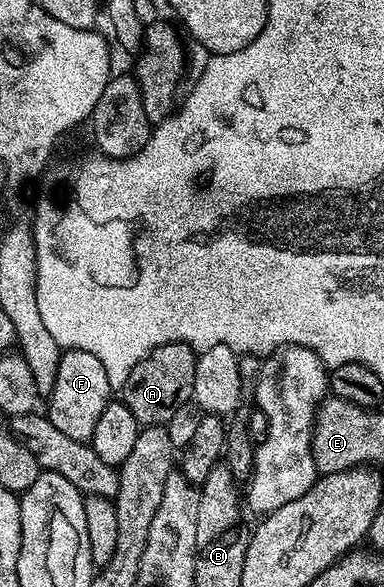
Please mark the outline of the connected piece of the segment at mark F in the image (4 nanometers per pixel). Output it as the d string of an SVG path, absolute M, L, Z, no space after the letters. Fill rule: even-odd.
M70 348L62 351L59 370L55 374L55 386L47 394L49 421L67 438L92 441L95 426L103 415L103 410L111 402L111 389L107 370L103 370L103 362L95 358L95 354L87 354L87 350Z

